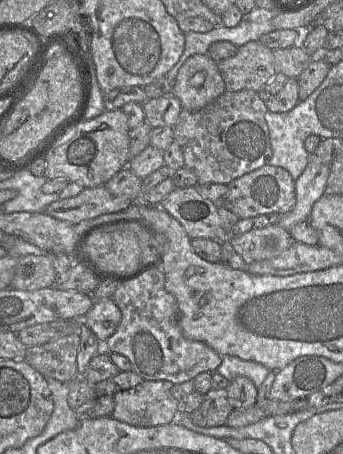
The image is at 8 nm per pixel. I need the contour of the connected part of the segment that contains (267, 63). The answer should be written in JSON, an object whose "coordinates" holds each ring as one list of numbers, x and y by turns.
{"coordinates":[[259,41,238,47,233,57,217,62,228,91,260,91,276,75,273,50]]}

